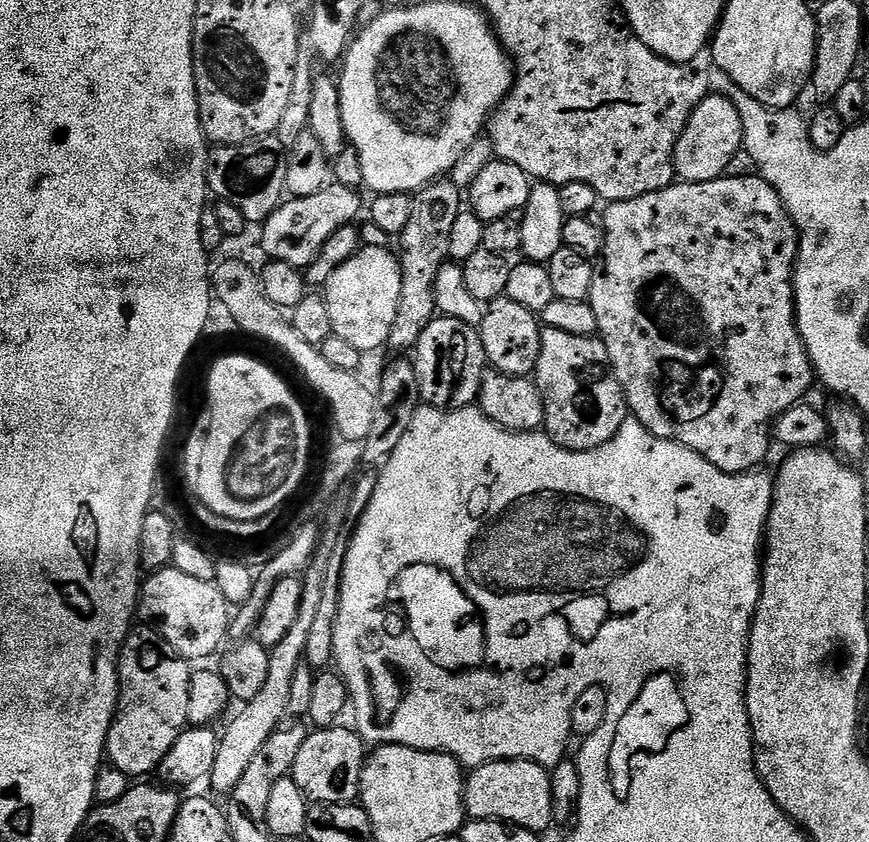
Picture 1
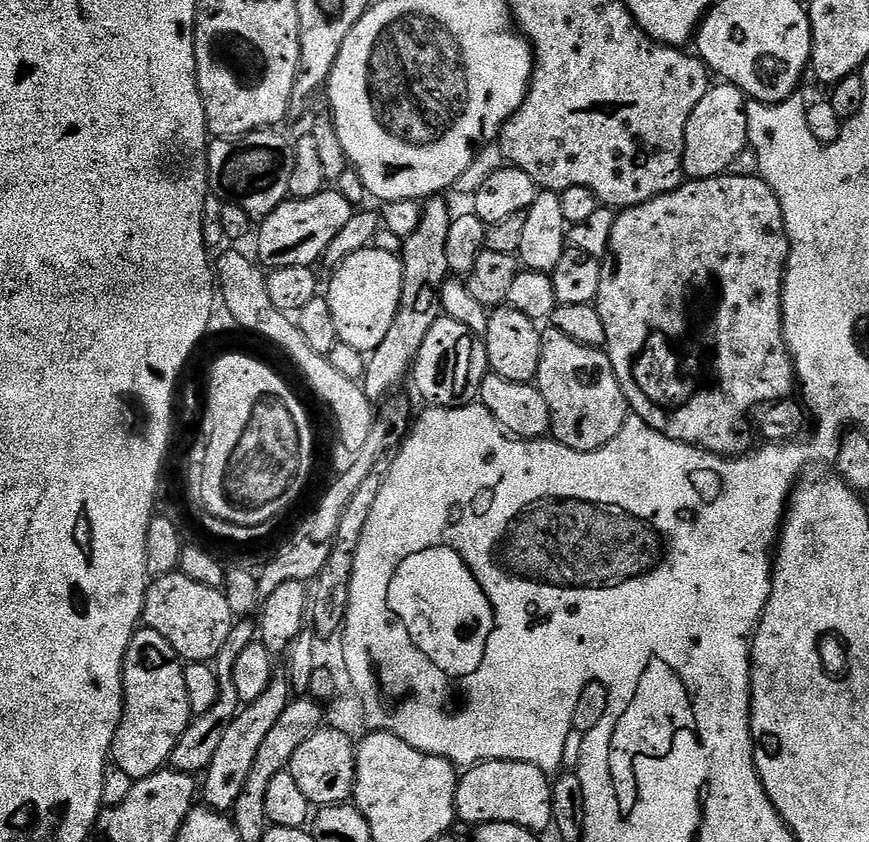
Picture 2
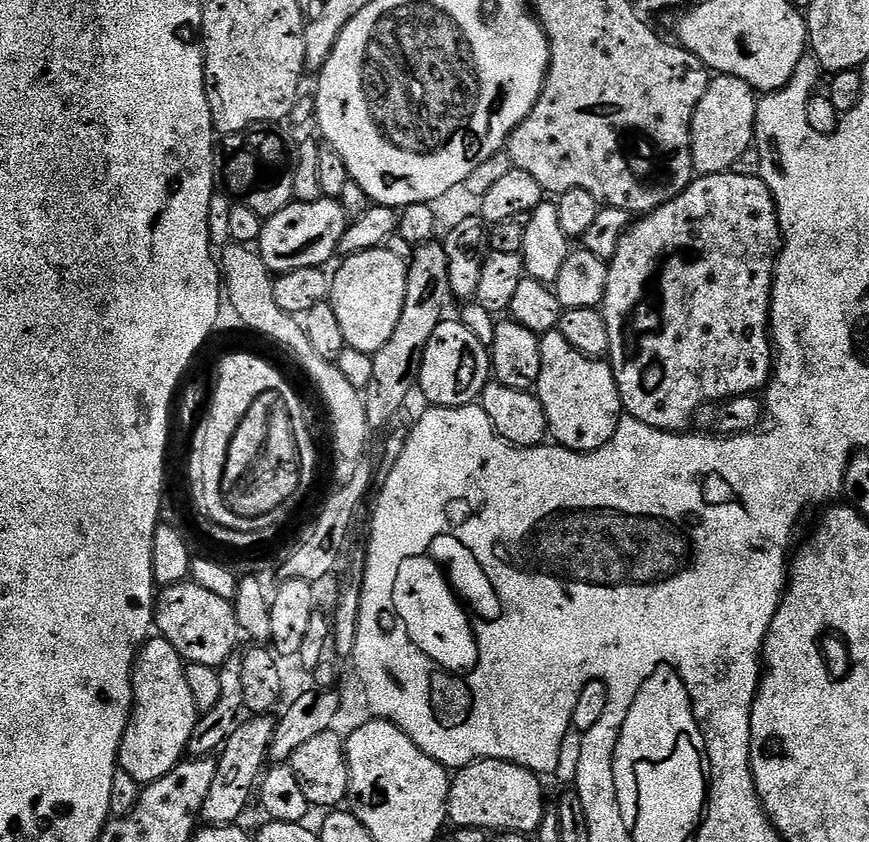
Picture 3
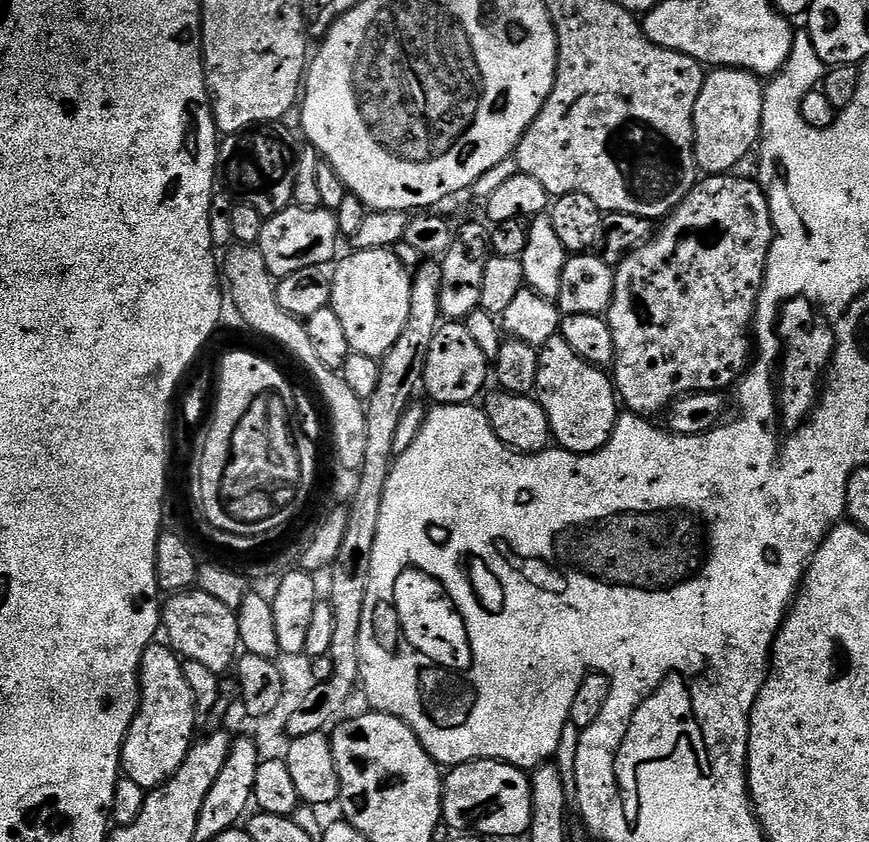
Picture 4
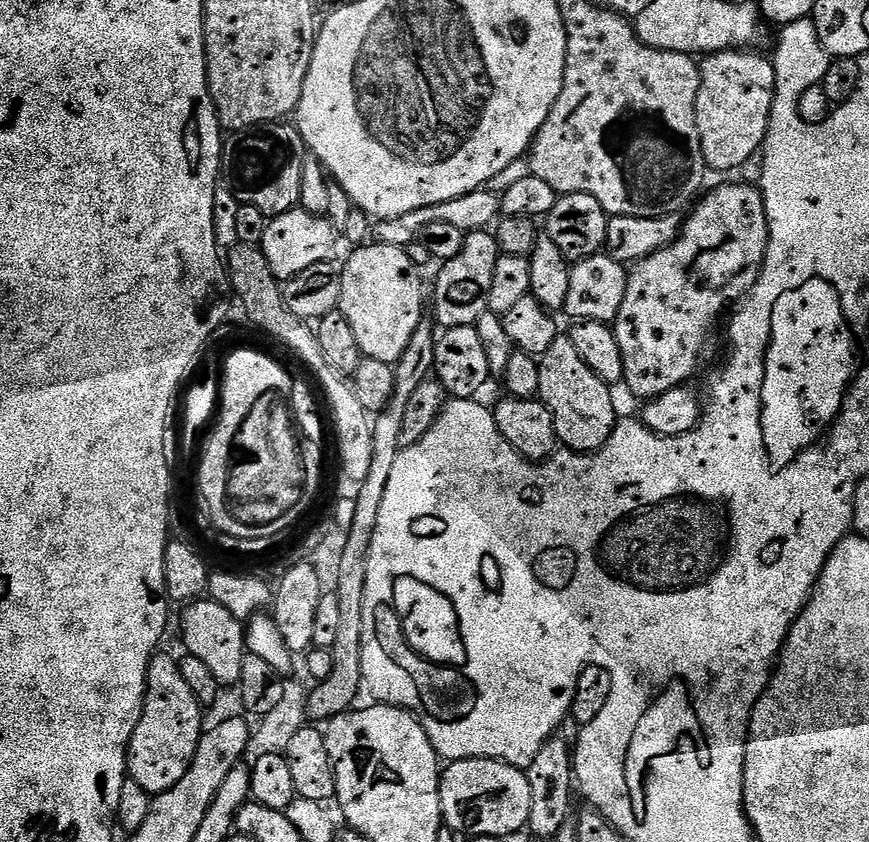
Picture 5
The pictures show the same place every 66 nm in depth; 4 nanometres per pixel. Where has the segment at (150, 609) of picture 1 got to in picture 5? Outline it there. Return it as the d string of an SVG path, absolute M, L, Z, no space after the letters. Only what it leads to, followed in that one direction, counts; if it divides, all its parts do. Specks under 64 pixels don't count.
M210 598L193 600L181 612L184 612L180 616L180 636L184 639L183 651L207 666L210 674L214 674L221 686L239 685L242 662L246 655L245 625L238 618L234 618L234 614L226 610L226 606Z

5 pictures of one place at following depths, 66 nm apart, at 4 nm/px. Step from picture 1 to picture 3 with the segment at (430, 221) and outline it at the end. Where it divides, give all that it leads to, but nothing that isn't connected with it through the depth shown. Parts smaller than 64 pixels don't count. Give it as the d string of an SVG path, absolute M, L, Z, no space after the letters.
M439 239L415 245L407 266L406 302L402 302L402 318L398 318L398 326L394 326L390 342L373 355L374 374L370 377L370 386L362 389L366 422L372 430L387 429L393 423L391 420L399 414L400 407L407 402L408 395L414 392L420 379L420 357L424 354L424 347L430 342L430 334L434 334L440 321L445 319L444 307L448 300L453 299L450 262L446 262L446 250Z

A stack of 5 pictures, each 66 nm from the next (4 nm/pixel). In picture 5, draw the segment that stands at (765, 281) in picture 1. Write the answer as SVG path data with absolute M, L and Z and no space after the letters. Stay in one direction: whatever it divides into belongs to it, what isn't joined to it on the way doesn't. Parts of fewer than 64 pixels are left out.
M720 182L713 192L707 192L687 213L688 220L686 216L680 237L670 246L631 265L628 272L626 296L622 298L622 310L618 310L616 315L614 331L618 338L618 350L622 350L623 387L628 387L640 402L650 401L658 394L666 394L666 390L689 383L688 379L700 368L704 347L712 340L716 319L724 311L727 313L733 306L739 305L748 295L764 265L768 219L763 192L750 184L727 182Z

